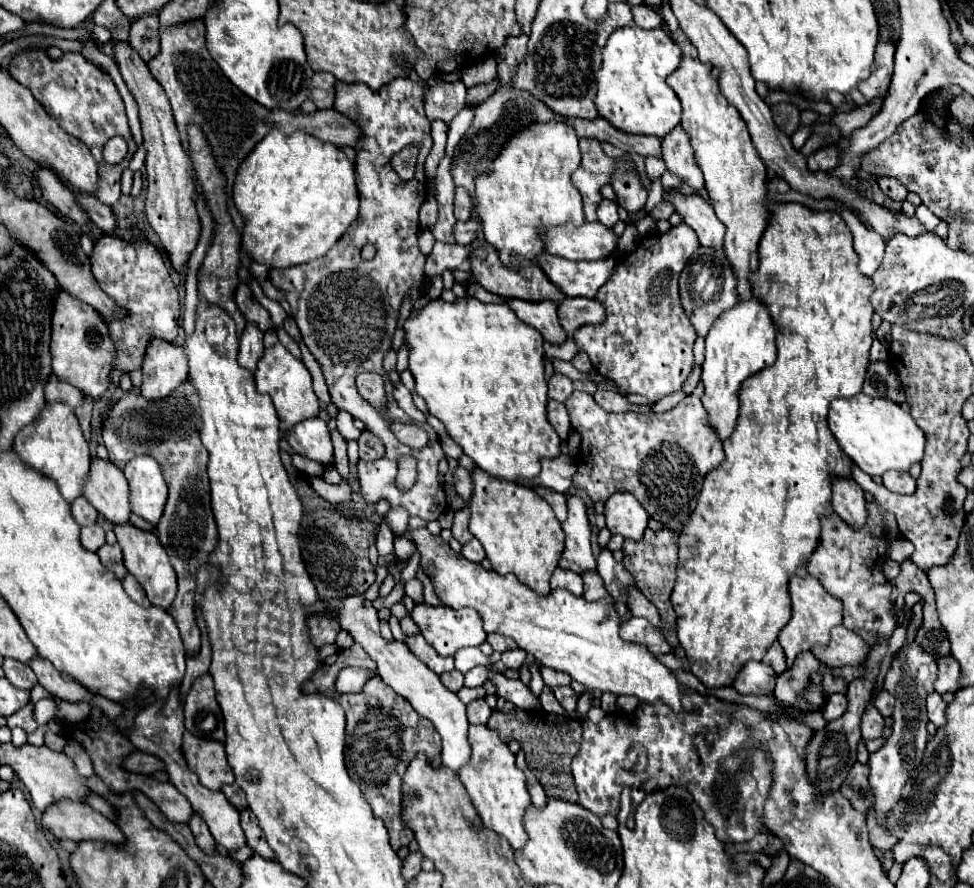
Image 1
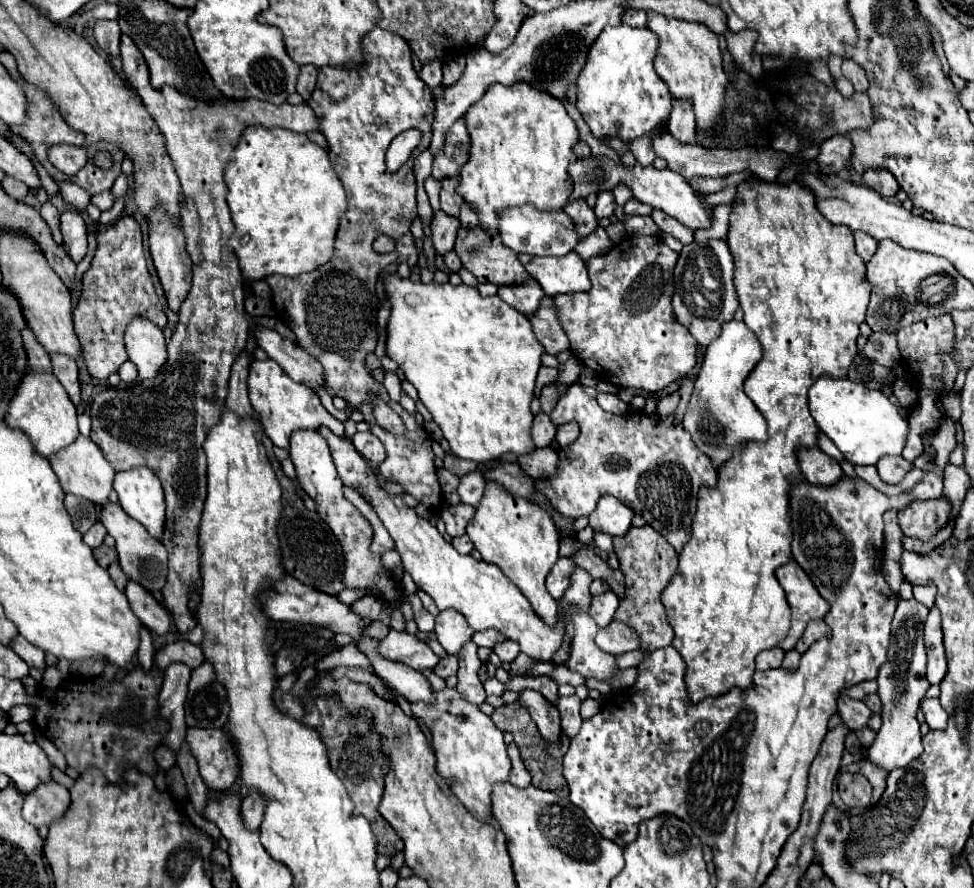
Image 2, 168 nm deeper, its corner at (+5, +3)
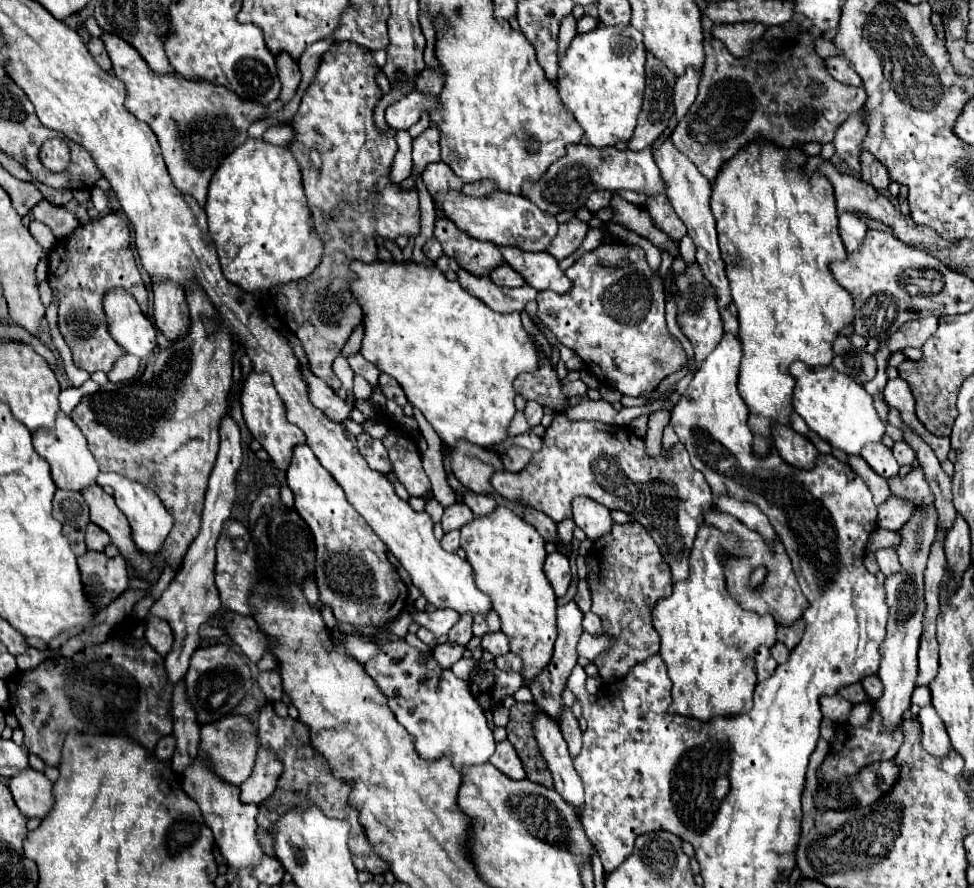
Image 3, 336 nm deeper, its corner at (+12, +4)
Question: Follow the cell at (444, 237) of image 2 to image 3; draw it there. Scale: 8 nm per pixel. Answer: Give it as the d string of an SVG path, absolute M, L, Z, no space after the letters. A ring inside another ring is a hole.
M432 236L426 244L424 244L424 254L430 258L430 260L436 260L442 256L442 246L440 242L436 240L436 236Z

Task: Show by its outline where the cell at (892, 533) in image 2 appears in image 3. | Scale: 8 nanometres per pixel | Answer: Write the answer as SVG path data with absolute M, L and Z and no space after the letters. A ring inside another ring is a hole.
M850 456L850 466L852 470L866 482L866 486L870 488L872 496L874 496L874 504L876 506L882 506L886 504L886 500L890 498L890 488L888 488L888 482L884 478L880 478L868 464L866 460L860 456L860 458L852 458Z

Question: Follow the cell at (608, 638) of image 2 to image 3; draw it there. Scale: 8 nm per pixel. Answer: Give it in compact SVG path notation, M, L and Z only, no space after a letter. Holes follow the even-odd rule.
M588 632L582 634L580 642L578 642L578 654L588 658L588 660L594 660L598 658L602 652L610 650L614 646L612 638L608 634L600 634L600 636L592 636Z

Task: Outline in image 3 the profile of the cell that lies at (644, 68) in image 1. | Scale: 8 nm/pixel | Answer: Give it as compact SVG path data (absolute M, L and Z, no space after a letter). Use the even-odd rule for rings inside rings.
M600 24L596 30L588 34L578 34L566 56L560 60L560 74L558 74L558 92L562 98L564 108L574 116L574 120L582 126L586 142L596 148L614 146L616 142L628 142L636 128L638 114L644 102L644 88L646 88L646 48L644 36L636 32L634 26L604 26Z

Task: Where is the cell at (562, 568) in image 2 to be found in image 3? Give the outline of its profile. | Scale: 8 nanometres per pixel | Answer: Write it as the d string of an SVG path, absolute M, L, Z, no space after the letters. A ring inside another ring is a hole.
M554 552L554 554L548 554L546 556L546 562L544 562L544 572L546 572L546 578L550 582L550 586L554 588L554 594L556 598L562 598L568 590L568 584L570 584L570 564L568 564L568 558L562 556L560 552Z

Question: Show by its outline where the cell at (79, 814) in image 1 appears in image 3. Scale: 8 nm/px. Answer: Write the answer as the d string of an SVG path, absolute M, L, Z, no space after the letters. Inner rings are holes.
M32 768L24 770L16 778L10 778L8 788L16 798L16 806L26 818L44 818L54 804L52 796L52 782Z

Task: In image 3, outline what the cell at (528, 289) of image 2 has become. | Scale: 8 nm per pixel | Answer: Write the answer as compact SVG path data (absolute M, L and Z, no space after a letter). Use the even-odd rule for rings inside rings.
M508 264L492 270L490 278L492 278L494 284L498 284L498 286L508 286L508 288L518 288L518 286L524 286L524 284L526 284L524 278L522 278L516 270L512 270Z

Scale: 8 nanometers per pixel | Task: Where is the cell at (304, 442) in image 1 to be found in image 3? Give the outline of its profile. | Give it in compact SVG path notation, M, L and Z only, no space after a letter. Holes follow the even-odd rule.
M298 444L286 470L294 492L296 512L308 522L316 540L316 584L320 602L334 610L338 622L352 626L382 626L392 622L406 606L408 588L386 558L386 546L346 500L344 490L318 462L308 444ZM394 570L394 576L392 576Z

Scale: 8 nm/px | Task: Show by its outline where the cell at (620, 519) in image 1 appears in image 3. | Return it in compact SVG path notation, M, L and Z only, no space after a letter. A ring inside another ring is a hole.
M584 496L574 498L572 510L574 510L572 520L576 522L578 528L582 528L586 532L586 536L590 540L598 540L600 536L608 534L614 526L610 510L592 498L584 498Z

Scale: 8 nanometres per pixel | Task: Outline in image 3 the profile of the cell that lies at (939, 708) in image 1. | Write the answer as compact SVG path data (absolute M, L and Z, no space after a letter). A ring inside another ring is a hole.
M924 706L920 708L918 714L920 726L922 726L922 746L932 754L932 756L942 756L950 752L950 738L946 734L944 722L940 720L940 716L936 714L934 706Z

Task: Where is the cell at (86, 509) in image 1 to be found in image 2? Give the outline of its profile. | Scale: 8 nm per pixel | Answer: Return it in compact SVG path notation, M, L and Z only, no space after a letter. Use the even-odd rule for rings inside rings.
M67 493L65 495L65 509L71 515L71 521L79 533L87 533L89 527L97 521L95 503L91 503L89 499Z

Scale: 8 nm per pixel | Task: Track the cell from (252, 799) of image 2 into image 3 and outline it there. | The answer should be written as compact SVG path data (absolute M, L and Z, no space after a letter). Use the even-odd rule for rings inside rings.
M260 748L258 756L256 756L256 766L254 766L250 778L240 786L240 790L242 790L240 800L244 804L250 804L250 802L260 804L274 792L280 774L282 774L282 766L280 766L280 760L276 758L276 754L272 754L272 750Z

